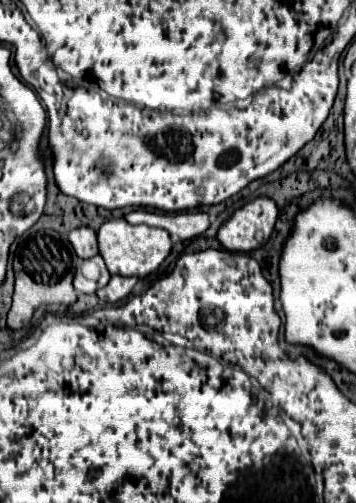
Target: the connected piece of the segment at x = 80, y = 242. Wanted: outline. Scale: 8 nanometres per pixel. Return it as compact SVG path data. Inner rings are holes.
M76 228L70 232L70 242L76 250L76 254L86 260L86 258L92 258L98 254L98 240L96 240L96 232L92 228Z

